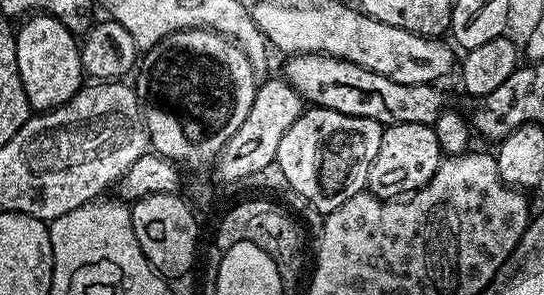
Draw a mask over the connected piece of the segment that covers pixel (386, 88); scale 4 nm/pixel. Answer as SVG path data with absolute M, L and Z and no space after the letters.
M291 55L284 60L285 82L301 94L302 100L310 104L326 107L351 117L373 119L379 124L390 123L427 123L432 125L443 109L441 95L432 83L412 83L403 85L363 69L346 59L336 59L330 55Z

